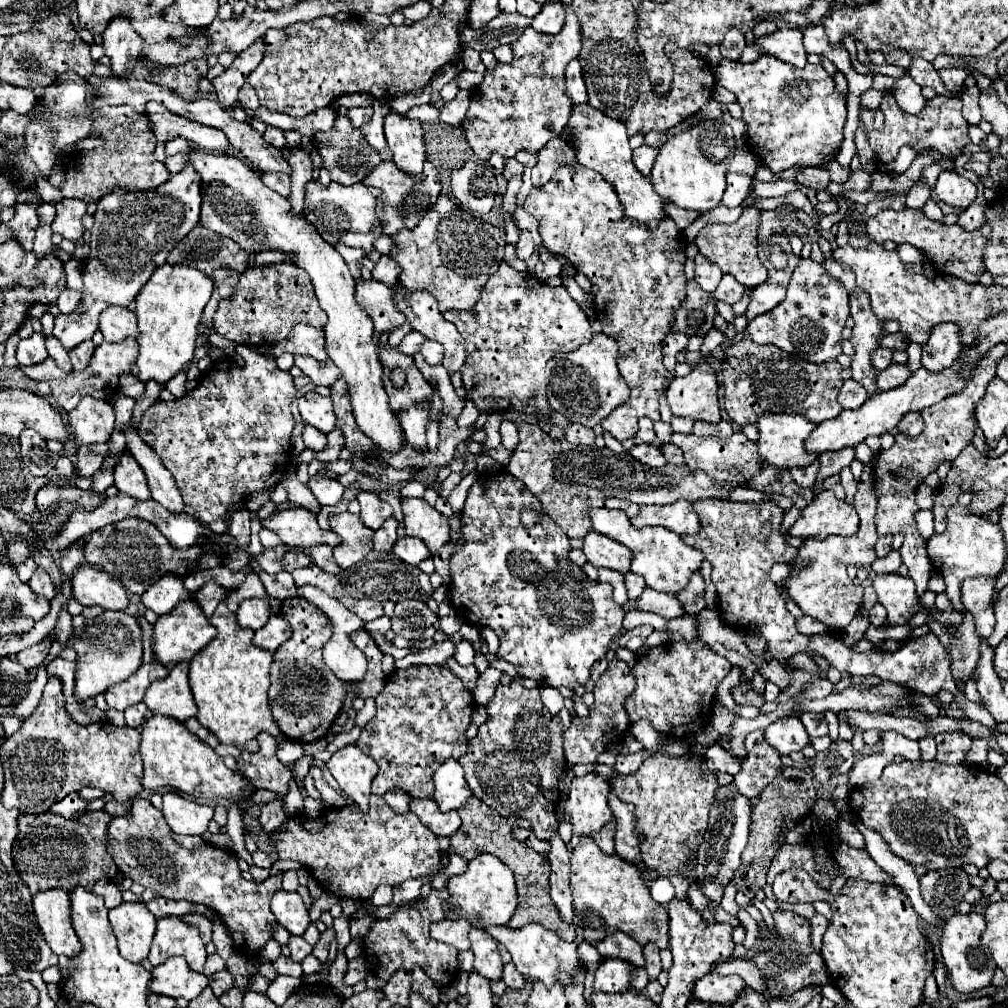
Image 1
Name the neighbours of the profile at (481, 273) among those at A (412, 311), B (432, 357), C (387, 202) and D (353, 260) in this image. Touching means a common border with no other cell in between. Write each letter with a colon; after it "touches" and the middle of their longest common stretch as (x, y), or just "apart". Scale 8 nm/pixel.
A: touches (428, 293)
B: apart
C: touches (419, 219)
D: apart

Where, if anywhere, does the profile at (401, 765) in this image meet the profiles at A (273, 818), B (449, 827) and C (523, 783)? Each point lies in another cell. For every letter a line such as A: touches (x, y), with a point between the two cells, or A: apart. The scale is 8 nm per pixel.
A: apart
B: touches (423, 798)
C: touches (465, 751)

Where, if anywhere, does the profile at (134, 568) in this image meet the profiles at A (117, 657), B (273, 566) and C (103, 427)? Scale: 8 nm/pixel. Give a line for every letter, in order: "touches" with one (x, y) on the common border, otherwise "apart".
A: apart
B: apart
C: apart

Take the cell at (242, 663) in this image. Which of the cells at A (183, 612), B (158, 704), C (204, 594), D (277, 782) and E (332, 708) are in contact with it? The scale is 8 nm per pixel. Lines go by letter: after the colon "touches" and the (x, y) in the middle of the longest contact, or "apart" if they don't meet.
A: touches (209, 641)
B: touches (191, 689)
C: touches (215, 609)
D: touches (255, 741)
E: touches (268, 694)

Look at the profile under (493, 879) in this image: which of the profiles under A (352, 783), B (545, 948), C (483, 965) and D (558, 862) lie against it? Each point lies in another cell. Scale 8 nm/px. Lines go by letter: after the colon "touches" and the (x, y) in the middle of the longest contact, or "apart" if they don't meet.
A: apart
B: touches (496, 925)
C: touches (477, 927)
D: apart

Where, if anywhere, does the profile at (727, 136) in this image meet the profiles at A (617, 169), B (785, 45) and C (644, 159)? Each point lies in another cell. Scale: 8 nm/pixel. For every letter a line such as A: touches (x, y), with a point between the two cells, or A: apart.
A: touches (657, 192)
B: apart
C: touches (653, 163)

